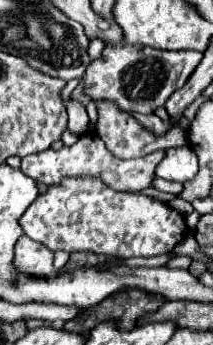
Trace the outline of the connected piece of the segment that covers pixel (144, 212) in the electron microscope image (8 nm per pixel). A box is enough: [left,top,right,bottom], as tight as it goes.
[21,177,187,257]

